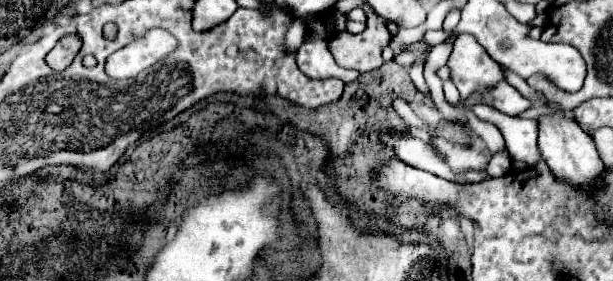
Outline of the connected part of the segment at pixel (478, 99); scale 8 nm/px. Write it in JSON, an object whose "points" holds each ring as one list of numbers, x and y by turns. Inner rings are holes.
{"points":[[507,81,499,83,491,91,485,91,481,95,473,95,469,101,465,101,465,105,475,105,475,103,487,103,505,115,521,115,523,111,527,111,531,107,531,101,525,99]]}

